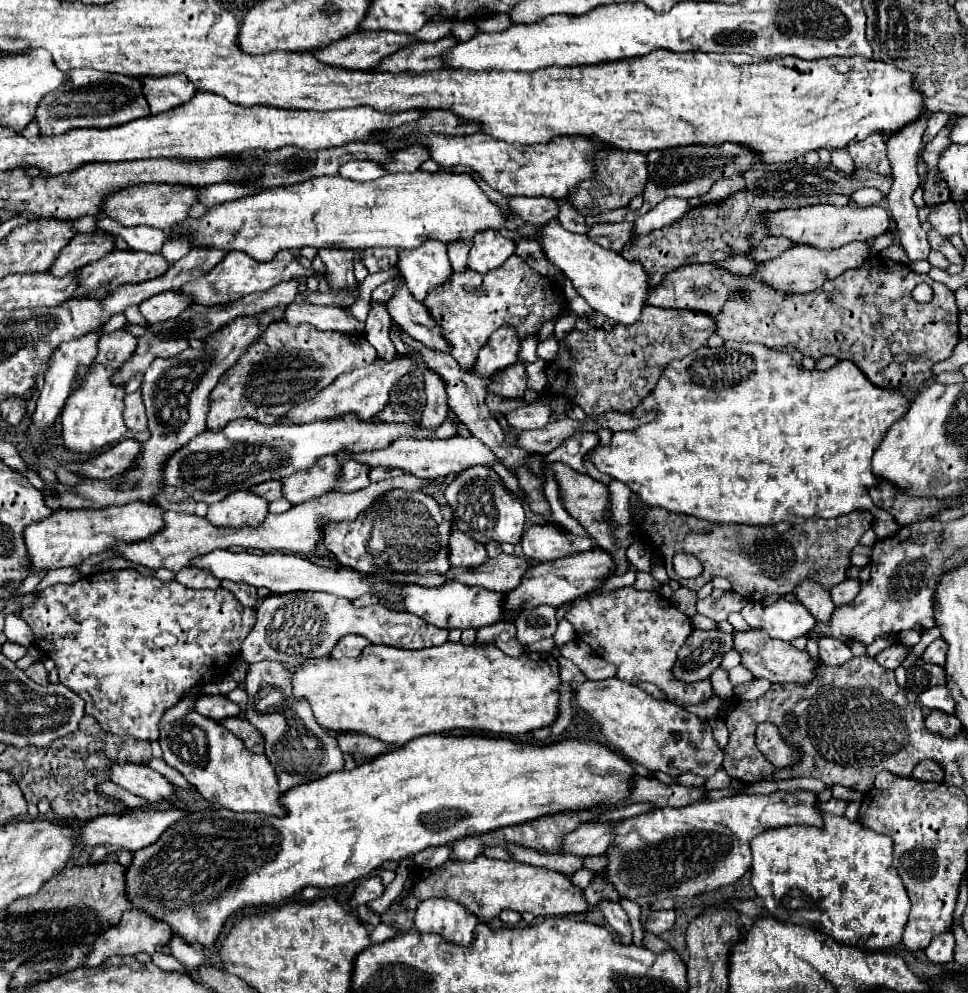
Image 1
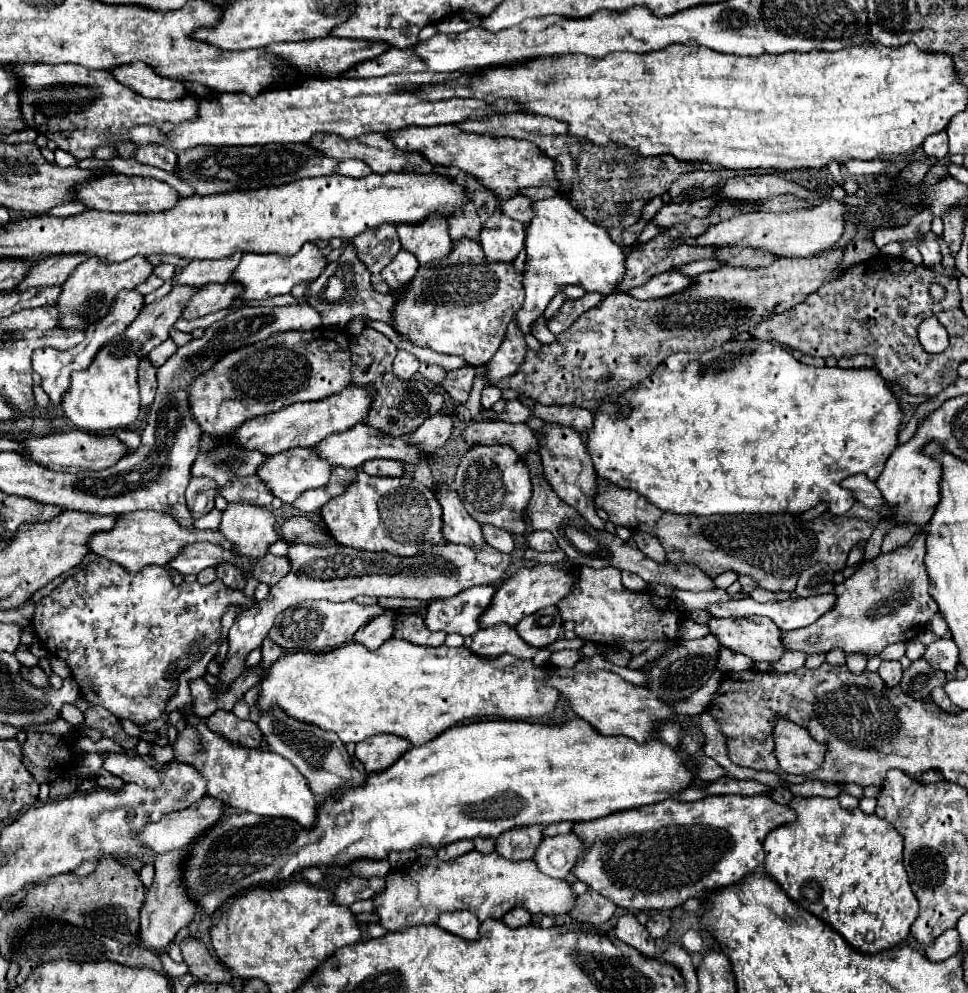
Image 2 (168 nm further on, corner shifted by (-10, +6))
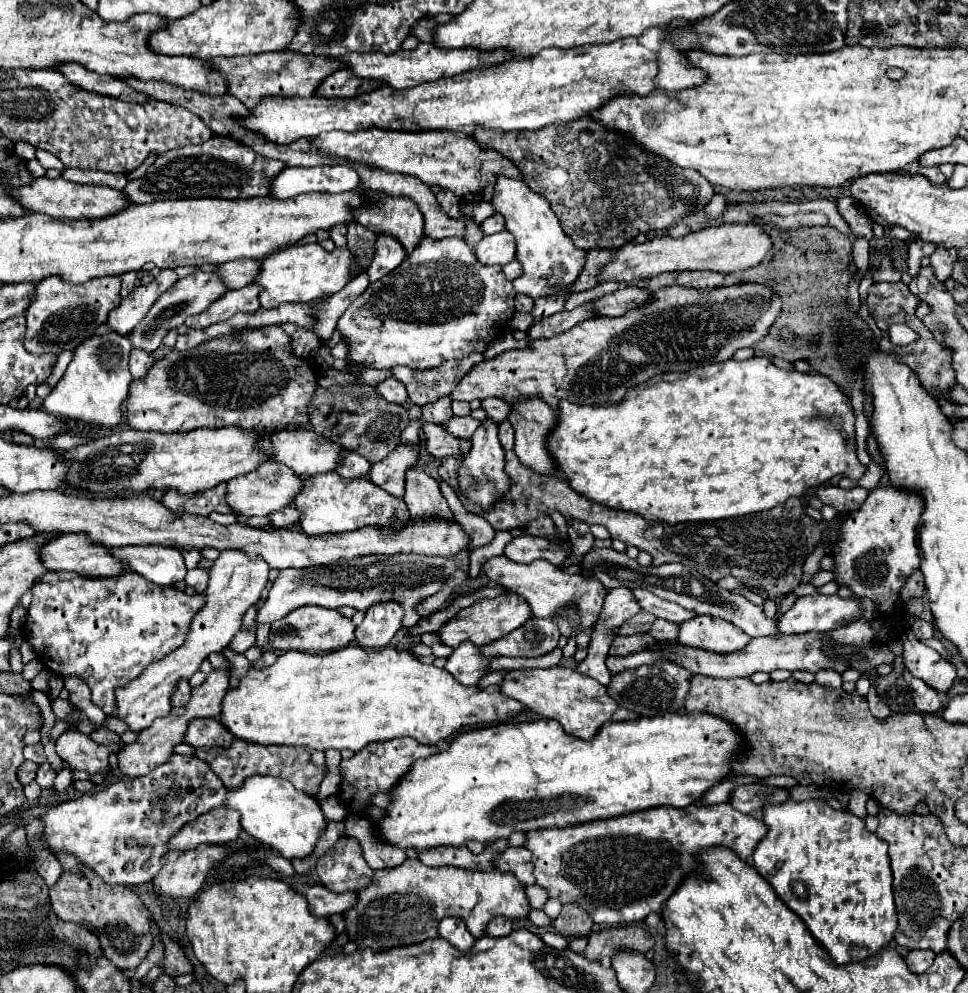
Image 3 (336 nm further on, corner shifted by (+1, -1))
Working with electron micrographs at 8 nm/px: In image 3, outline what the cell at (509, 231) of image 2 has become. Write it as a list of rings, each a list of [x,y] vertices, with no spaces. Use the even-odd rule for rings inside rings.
[[[509,231],[485,235],[477,243],[475,255],[483,265],[507,265],[515,259],[515,237]]]

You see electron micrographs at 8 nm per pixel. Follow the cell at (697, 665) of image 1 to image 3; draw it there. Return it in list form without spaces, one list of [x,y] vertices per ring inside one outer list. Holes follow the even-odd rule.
[[[661,661],[653,665],[641,665],[635,669],[625,669],[613,675],[611,683],[607,685],[607,691],[611,693],[611,697],[615,697],[615,701],[619,701],[621,707],[647,717],[665,715],[665,713],[685,713],[683,701],[685,701],[685,695],[689,693],[691,677],[693,673],[687,671],[685,667],[677,663],[673,665],[671,661]]]

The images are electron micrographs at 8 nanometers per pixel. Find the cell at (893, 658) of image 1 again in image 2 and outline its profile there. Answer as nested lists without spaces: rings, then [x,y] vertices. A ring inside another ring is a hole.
[[[882,662],[878,668],[878,674],[886,686],[896,686],[902,678],[902,666],[900,662]]]

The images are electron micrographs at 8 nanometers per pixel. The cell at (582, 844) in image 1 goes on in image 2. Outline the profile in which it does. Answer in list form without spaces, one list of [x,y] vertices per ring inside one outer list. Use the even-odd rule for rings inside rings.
[[[564,834],[564,836],[552,836],[552,838],[542,838],[534,862],[540,872],[552,876],[552,878],[564,878],[570,868],[574,866],[578,854],[582,852],[584,844],[576,834]]]

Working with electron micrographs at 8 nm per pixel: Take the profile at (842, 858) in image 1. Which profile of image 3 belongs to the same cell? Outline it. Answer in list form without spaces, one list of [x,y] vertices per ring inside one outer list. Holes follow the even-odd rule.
[[[819,799],[811,801],[785,801],[779,805],[763,805],[763,821],[769,831],[759,841],[753,853],[755,869],[769,881],[779,899],[795,911],[815,941],[831,953],[833,961],[847,965],[851,958],[855,961],[859,951],[859,961],[875,955],[887,947],[897,931],[897,909],[891,889],[891,867],[887,855],[887,843],[883,843],[875,833],[865,829],[863,819],[853,813],[843,813],[831,809]]]

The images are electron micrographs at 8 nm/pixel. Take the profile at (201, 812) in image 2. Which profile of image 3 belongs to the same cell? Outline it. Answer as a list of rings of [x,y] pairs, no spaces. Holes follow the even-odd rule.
[[[217,807],[183,825],[183,829],[169,839],[167,847],[171,851],[189,851],[199,845],[223,845],[237,839],[239,831],[239,813]]]

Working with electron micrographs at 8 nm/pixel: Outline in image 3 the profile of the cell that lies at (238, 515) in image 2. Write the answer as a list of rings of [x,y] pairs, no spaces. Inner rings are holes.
[[[223,549],[223,553],[209,569],[209,587],[205,591],[207,601],[195,613],[183,647],[171,651],[161,661],[151,663],[141,673],[141,677],[131,681],[129,685],[119,687],[115,691],[117,709],[113,715],[127,721],[131,731],[147,729],[157,717],[165,717],[171,711],[171,695],[175,693],[177,683],[181,679],[189,679],[207,659],[209,653],[223,651],[229,645],[229,641],[235,637],[235,633],[241,629],[241,619],[245,611],[257,603],[261,591],[265,589],[267,571],[269,565],[261,557],[251,557],[241,549]]]

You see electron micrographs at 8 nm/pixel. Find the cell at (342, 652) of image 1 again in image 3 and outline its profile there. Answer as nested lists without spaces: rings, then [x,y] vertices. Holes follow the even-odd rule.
[[[377,603],[367,609],[363,623],[355,629],[355,643],[365,649],[381,649],[387,647],[393,635],[401,629],[403,609],[389,603]]]

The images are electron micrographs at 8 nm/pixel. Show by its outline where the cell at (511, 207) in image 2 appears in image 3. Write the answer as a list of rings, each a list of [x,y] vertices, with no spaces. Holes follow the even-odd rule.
[[[493,213],[491,217],[487,217],[483,223],[481,223],[481,229],[485,235],[491,235],[491,233],[499,233],[505,229],[505,219],[501,217],[501,213]]]

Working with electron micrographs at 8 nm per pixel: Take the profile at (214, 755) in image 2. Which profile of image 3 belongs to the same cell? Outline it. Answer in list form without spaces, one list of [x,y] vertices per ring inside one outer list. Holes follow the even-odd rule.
[[[253,775],[247,777],[239,787],[227,789],[225,807],[235,809],[241,815],[241,827],[251,837],[273,847],[287,859],[307,857],[327,823],[311,795],[297,791],[289,781],[271,775]]]

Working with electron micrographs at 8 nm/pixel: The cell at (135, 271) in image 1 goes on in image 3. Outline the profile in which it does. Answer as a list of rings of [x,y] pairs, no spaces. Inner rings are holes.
[[[61,277],[43,279],[27,309],[27,333],[25,345],[31,353],[61,353],[65,349],[77,347],[81,341],[89,339],[93,331],[105,323],[107,313],[121,303],[121,277],[99,277],[83,285],[71,285]]]

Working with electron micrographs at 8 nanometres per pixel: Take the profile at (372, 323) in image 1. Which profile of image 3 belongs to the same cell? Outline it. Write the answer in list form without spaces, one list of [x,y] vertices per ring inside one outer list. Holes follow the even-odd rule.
[[[387,377],[385,381],[381,381],[377,385],[377,393],[391,403],[405,403],[407,401],[405,385],[401,381],[397,381],[395,377]]]

